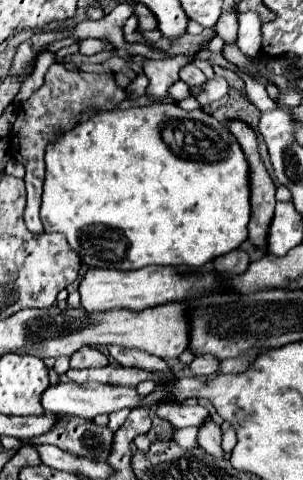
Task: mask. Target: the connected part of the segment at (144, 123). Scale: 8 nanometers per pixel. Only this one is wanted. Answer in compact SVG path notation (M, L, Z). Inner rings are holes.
M151 103L145 107L117 109L117 111L93 115L91 119L79 123L69 133L59 135L59 139L47 147L45 163L47 163L47 173L45 173L45 189L43 189L43 205L41 205L43 227L47 233L63 233L69 245L81 257L81 263L85 267L105 267L105 269L125 269L125 271L141 269L147 265L203 267L215 257L237 249L247 239L247 223L251 217L249 163L239 147L239 141L227 129L227 125L223 125L213 115L207 115L201 109L189 113L179 109L177 103Z

